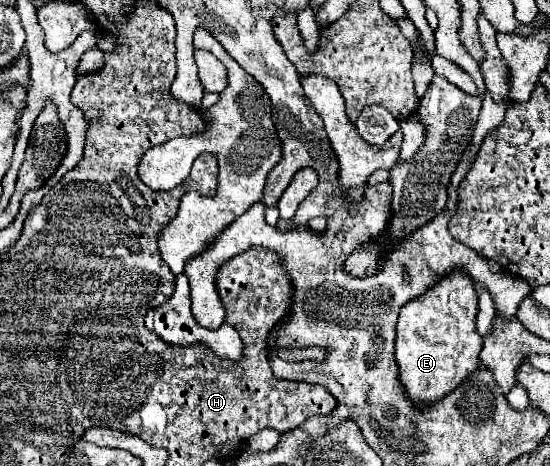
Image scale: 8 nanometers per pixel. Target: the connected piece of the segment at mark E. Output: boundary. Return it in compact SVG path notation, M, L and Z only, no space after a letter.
M454 269L448 275L444 275L436 285L426 289L416 299L408 301L398 315L396 325L396 363L400 369L400 381L406 389L406 395L418 405L418 403L434 403L448 393L452 393L462 379L476 371L480 365L480 349L482 349L482 337L476 331L476 313L478 313L478 293L470 279L470 275L462 269Z

